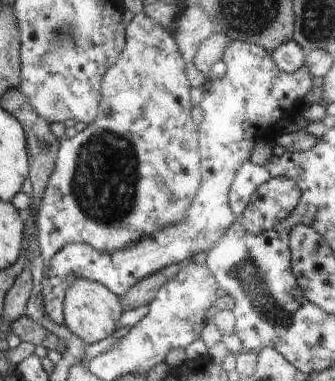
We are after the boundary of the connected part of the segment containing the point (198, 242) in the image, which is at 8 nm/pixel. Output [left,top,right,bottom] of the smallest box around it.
[42,40,312,323]

